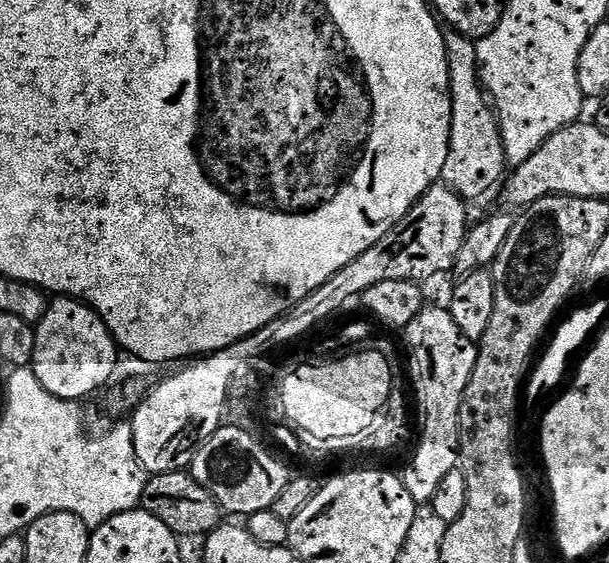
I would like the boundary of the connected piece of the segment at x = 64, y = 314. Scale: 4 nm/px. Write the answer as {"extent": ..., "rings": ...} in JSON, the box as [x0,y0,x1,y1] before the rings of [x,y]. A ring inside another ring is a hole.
{"extent":[29,295,120,402],"rings":[[[65,295],[52,299],[46,305],[43,317],[34,325],[34,331],[36,346],[29,367],[49,394],[62,400],[83,402],[98,388],[106,389],[112,383],[111,375],[120,356],[115,339],[82,300]]]}

